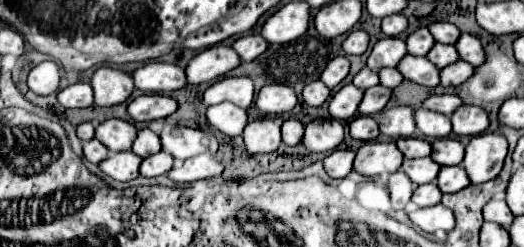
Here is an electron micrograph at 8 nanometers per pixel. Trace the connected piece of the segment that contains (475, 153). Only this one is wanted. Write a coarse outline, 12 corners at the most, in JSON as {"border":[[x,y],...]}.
{"border":[[499,133],[475,135],[463,167],[471,183],[499,175],[507,141]]}

